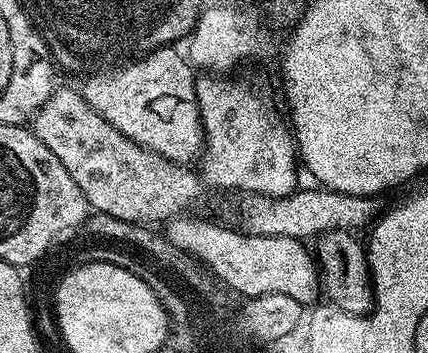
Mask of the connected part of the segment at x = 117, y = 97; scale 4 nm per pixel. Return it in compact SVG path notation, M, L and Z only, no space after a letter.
M155 53L149 61L125 73L114 74L114 77L103 76L98 82L90 79L88 95L90 99L95 98L101 87L104 101L95 100L93 107L116 131L164 159L189 166L190 161L199 160L204 148L195 80L196 75L188 73L174 53Z

